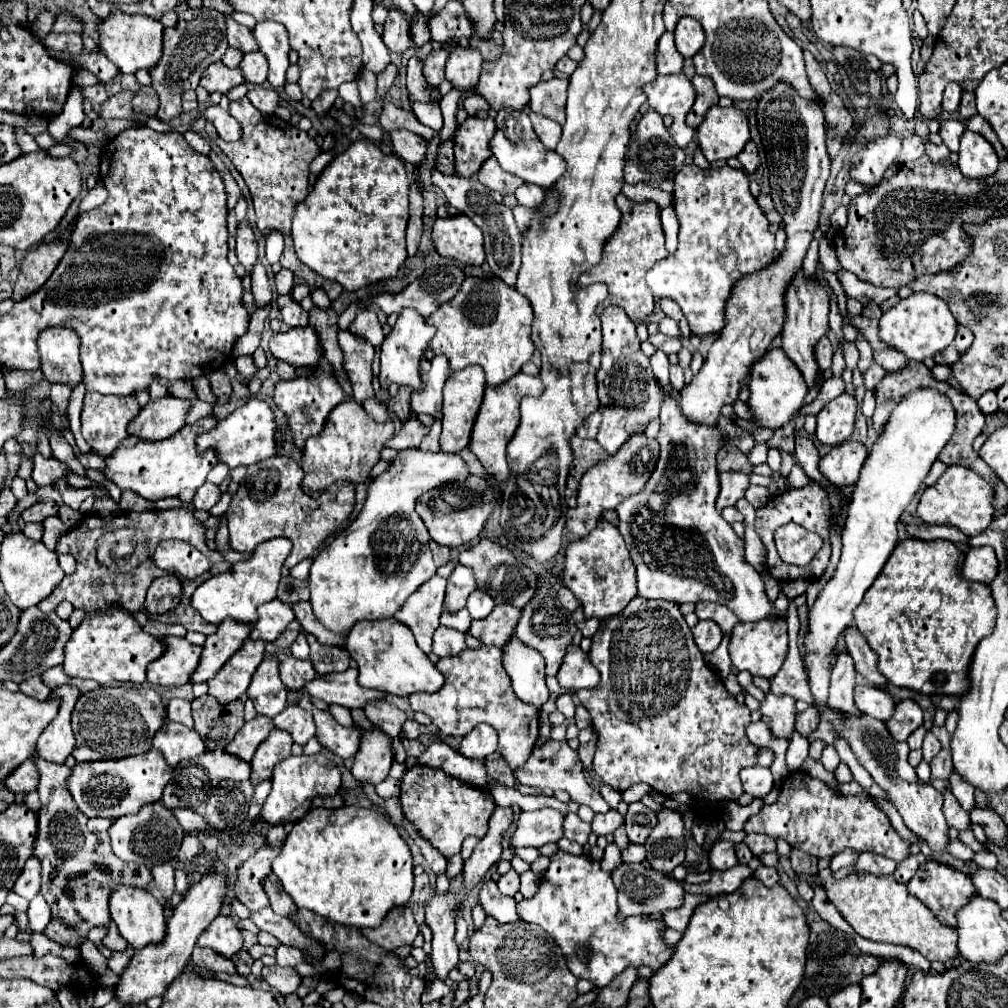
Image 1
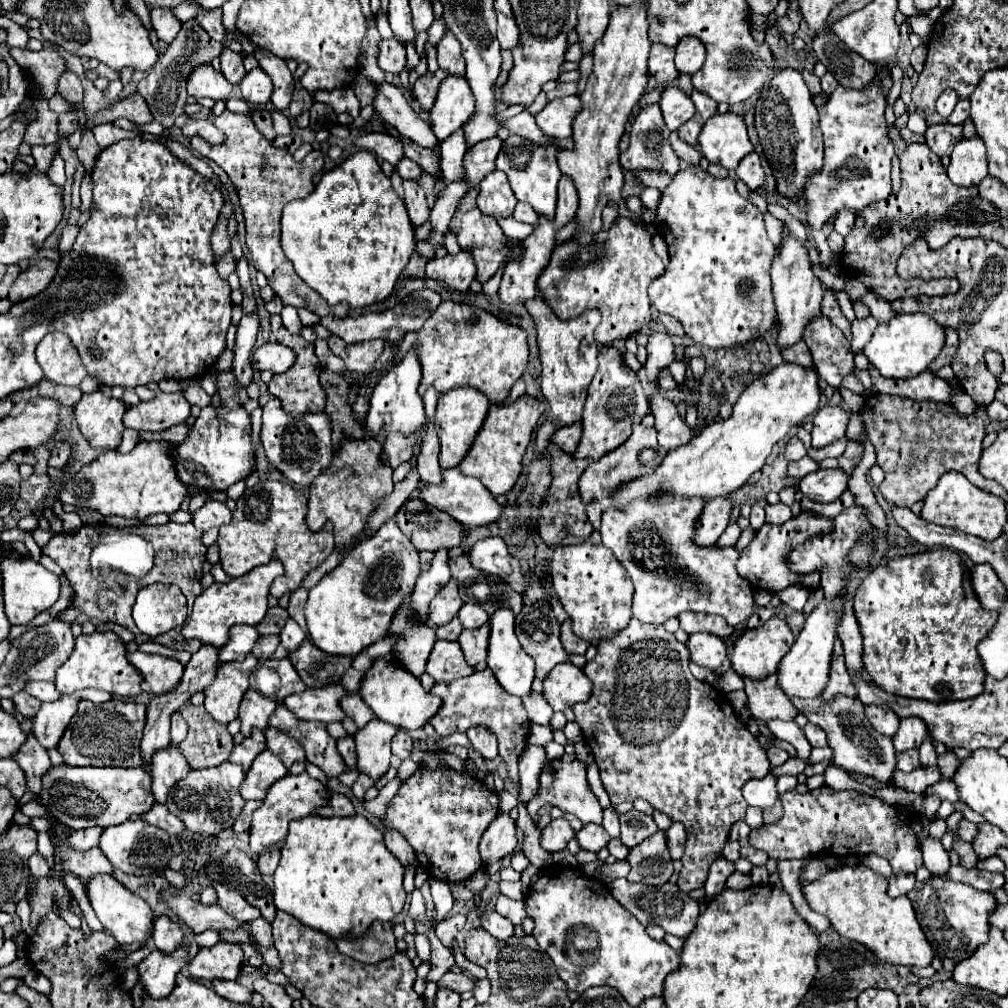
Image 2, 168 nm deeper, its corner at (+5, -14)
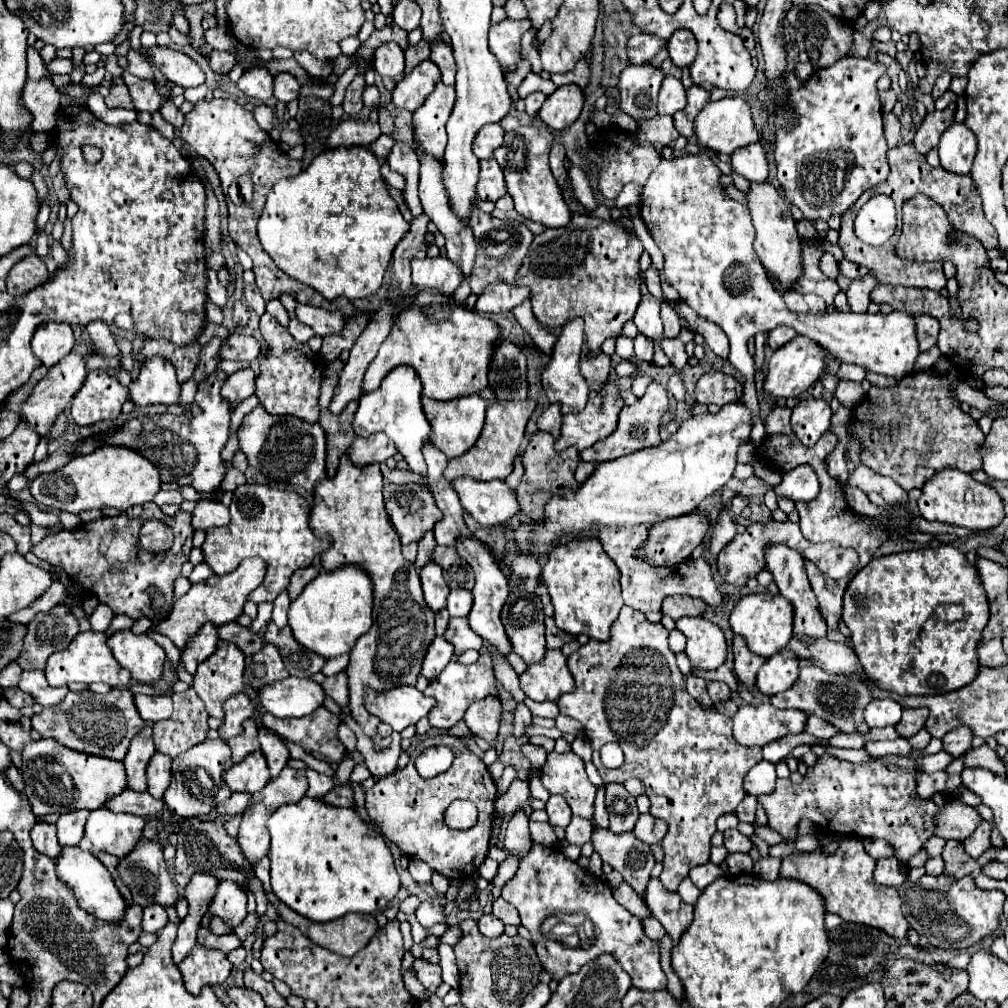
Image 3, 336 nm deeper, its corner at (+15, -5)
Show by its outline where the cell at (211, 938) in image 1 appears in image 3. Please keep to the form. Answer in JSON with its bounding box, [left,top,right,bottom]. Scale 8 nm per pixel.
[178,944,232,994]

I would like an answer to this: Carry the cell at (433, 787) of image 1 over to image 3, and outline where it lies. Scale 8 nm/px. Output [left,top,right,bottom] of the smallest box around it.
[366,736,496,880]

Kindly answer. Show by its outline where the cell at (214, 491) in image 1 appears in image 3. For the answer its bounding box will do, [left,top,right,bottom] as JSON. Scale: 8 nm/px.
[192,500,230,530]

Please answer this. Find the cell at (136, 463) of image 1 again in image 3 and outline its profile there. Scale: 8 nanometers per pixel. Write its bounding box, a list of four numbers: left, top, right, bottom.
[30,446,160,514]

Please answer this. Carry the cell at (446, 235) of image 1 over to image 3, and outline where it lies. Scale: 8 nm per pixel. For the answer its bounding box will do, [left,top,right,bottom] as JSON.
[412,258,462,296]

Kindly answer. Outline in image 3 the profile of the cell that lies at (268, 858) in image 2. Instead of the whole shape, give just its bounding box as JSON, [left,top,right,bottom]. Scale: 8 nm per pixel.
[254,858,378,956]

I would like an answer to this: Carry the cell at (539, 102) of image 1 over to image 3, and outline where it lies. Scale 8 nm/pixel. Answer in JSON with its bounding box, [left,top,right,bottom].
[538,84,584,130]

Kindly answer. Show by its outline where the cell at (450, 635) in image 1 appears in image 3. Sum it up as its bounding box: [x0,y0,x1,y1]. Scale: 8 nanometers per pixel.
[422,636,454,680]

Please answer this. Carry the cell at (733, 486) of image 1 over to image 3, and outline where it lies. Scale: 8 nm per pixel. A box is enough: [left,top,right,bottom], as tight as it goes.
[636,510,708,566]

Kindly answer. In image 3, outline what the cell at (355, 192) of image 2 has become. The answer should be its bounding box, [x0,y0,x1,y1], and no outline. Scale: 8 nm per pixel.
[258,146,410,300]

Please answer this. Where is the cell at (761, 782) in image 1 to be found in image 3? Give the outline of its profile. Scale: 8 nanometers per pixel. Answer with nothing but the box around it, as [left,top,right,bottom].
[744,760,776,796]

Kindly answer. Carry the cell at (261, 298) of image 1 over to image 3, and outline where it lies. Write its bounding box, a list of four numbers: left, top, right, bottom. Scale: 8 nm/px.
[220,368,256,408]

